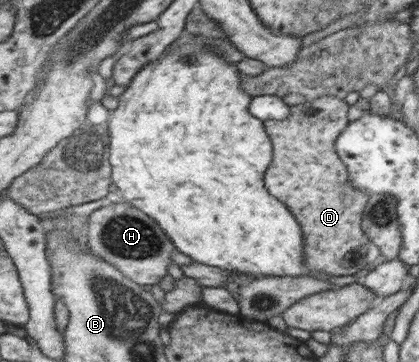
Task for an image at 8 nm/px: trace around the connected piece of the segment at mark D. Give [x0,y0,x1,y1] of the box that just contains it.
[264,95,380,276]

